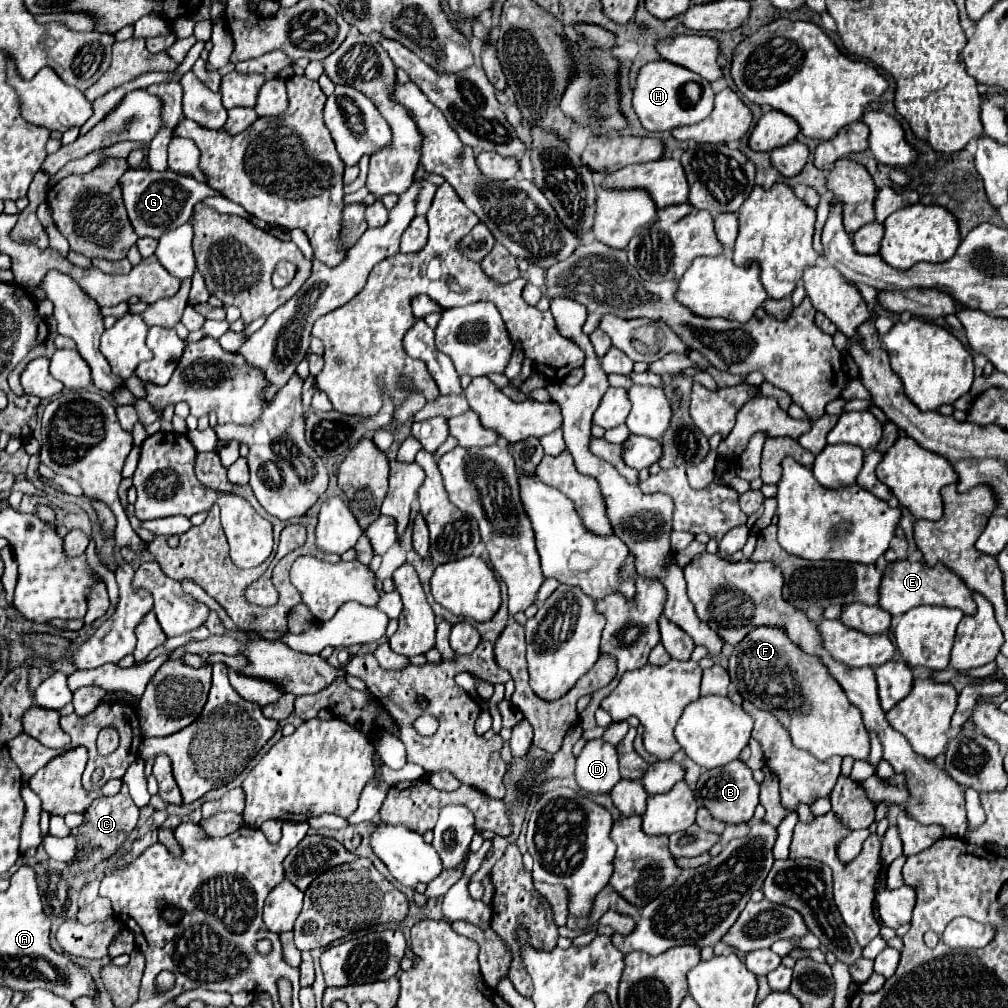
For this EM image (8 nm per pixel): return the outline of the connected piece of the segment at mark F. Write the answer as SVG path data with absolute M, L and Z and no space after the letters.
M758 626L734 646L728 672L744 700L772 712L782 722L794 746L814 754L818 760L828 760L834 754L866 760L870 740L866 740L862 714L818 660L818 656L802 652L802 648L788 638L784 628Z

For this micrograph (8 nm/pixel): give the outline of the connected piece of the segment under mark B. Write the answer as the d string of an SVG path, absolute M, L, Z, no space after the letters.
M732 760L730 764L724 764L722 768L704 770L700 774L698 786L696 786L696 798L702 806L710 810L710 814L724 822L746 822L752 818L754 808L758 806L758 782L752 778L752 770L742 760Z

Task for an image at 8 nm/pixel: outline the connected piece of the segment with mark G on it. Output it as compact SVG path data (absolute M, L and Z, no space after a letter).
M130 168L122 176L120 184L122 184L124 204L126 204L130 222L134 224L134 230L138 232L140 238L144 238L144 236L160 238L164 232L182 226L190 218L196 202L204 200L206 196L218 196L220 194L218 190L210 188L208 184L196 182L196 180L186 178L182 174L176 174L172 170L156 172L150 168L138 168L138 170Z

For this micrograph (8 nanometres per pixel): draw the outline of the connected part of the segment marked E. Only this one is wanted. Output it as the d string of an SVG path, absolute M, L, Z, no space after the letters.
M896 560L890 562L884 570L880 592L878 592L878 604L892 614L892 618L902 616L914 606L920 604L936 604L936 606L948 606L948 608L960 608L964 614L974 614L976 604L972 600L972 592L966 588L966 584L946 566L936 564L928 566L924 562L910 562L910 560Z

